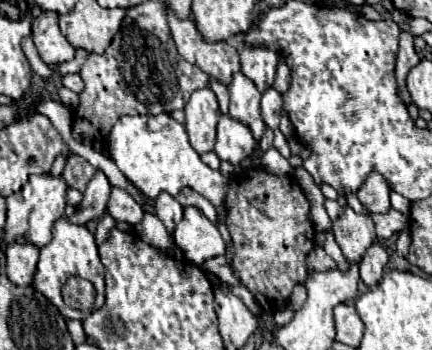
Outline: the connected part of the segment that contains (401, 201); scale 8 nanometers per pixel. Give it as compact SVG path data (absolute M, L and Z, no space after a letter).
M392 191L392 193L390 193L390 203L392 203L392 209L408 215L408 211L410 211L410 201L408 201L406 197L402 197L402 195L398 195L398 193Z

